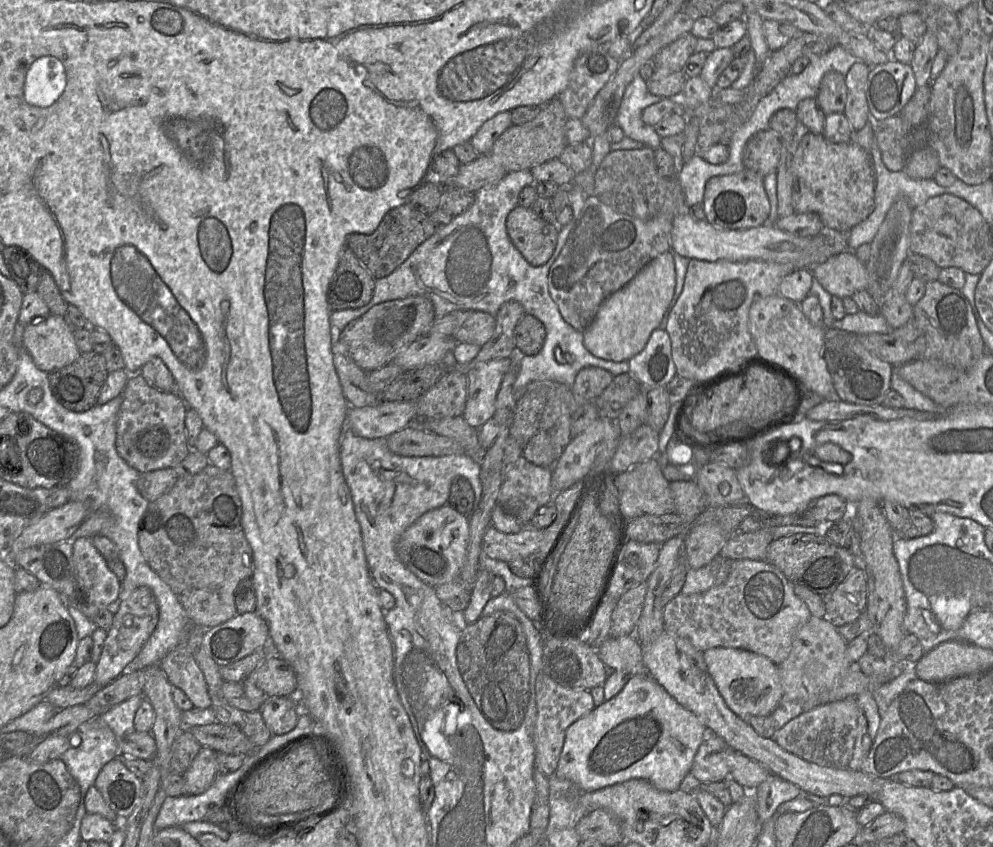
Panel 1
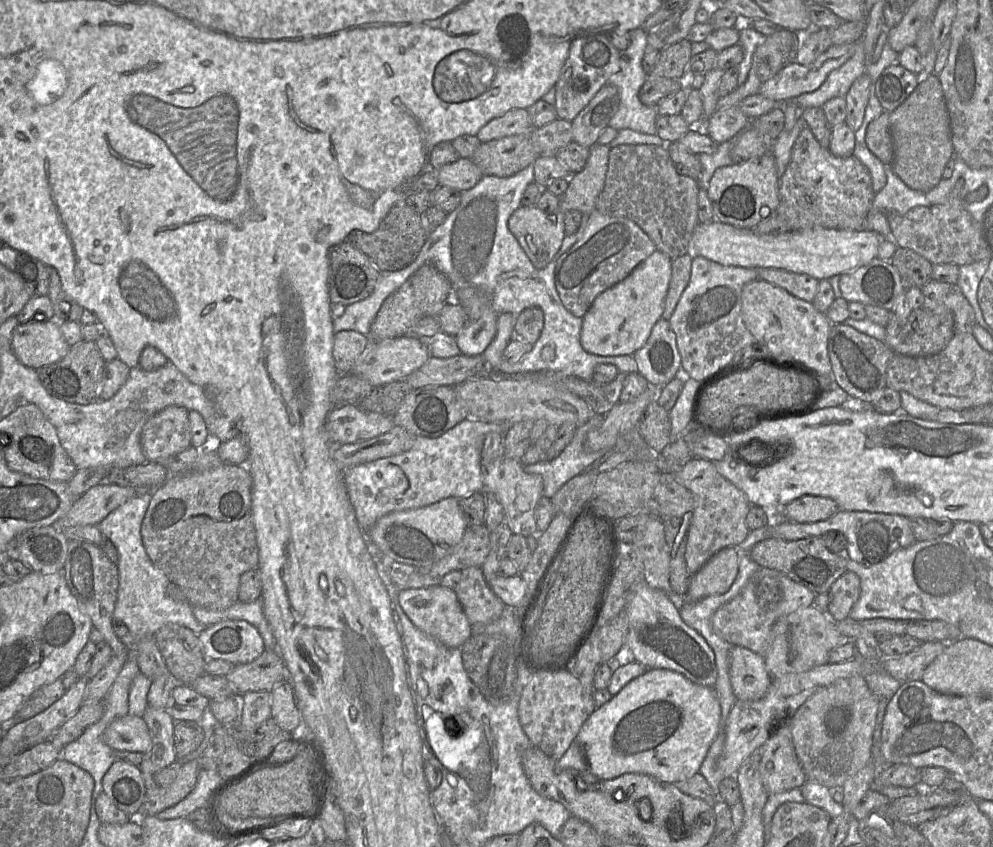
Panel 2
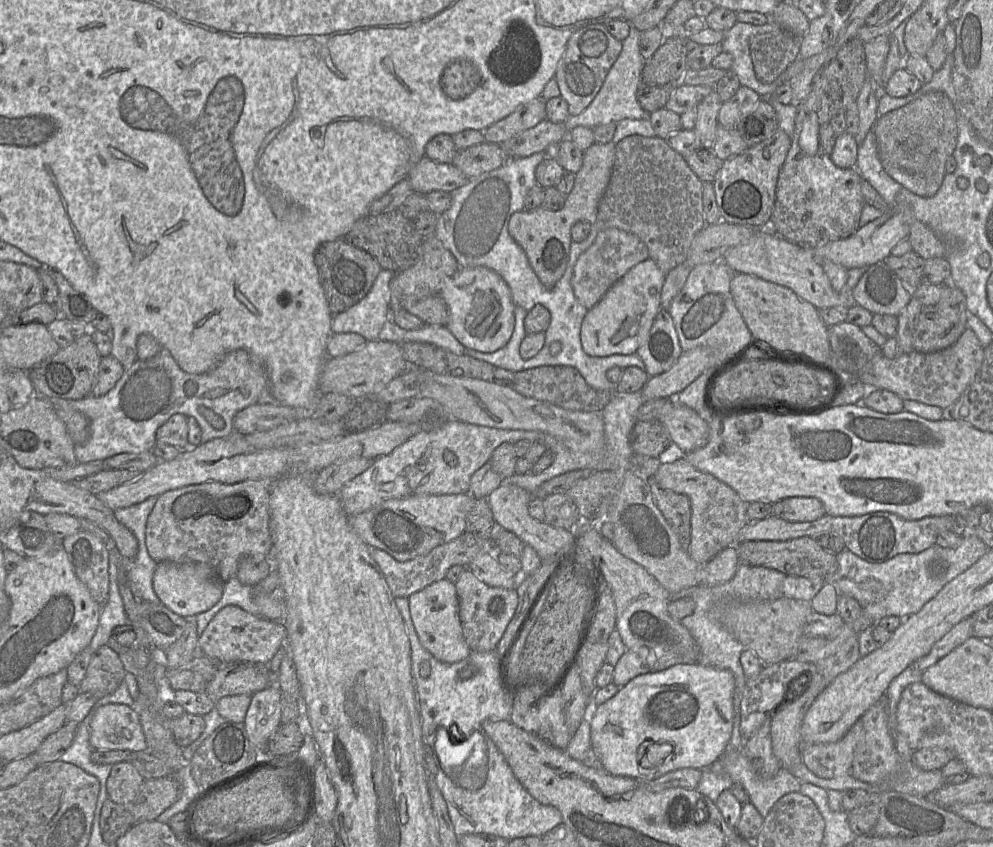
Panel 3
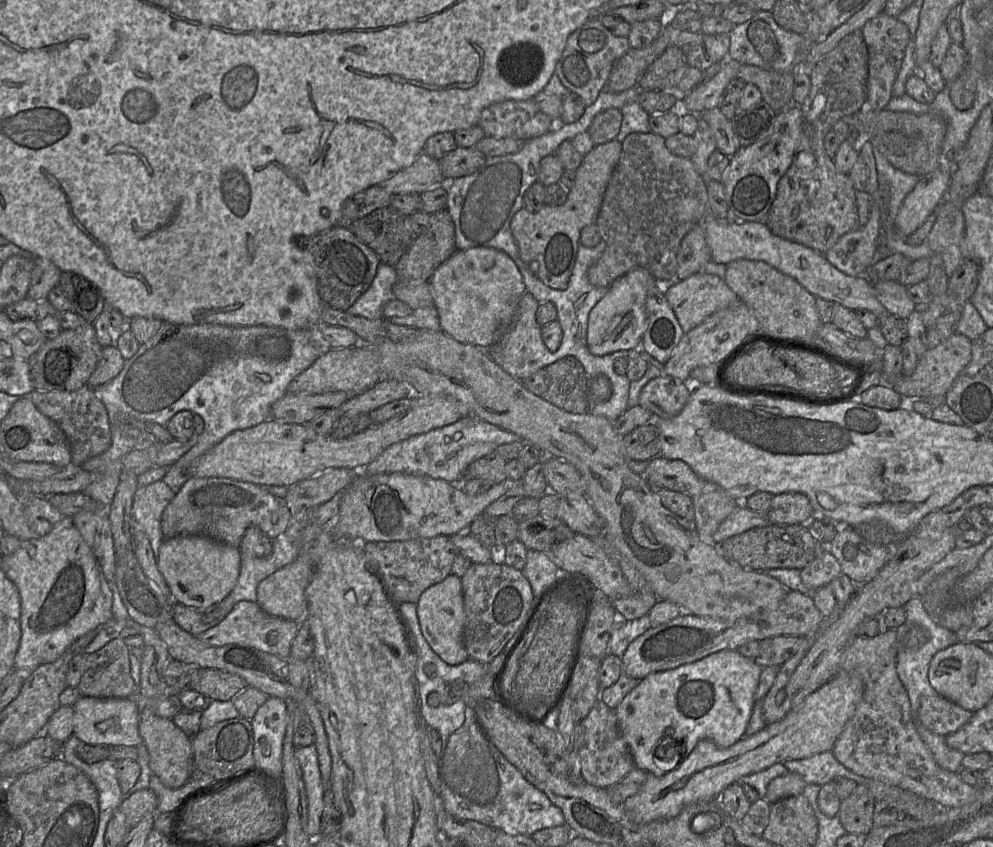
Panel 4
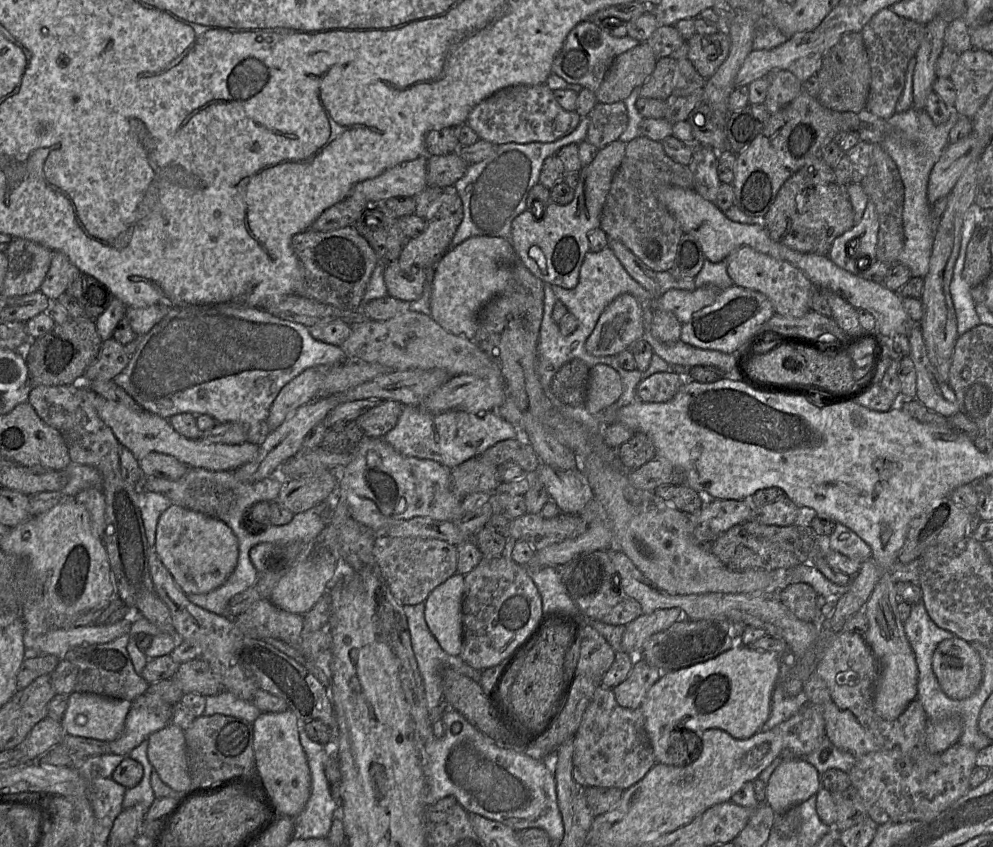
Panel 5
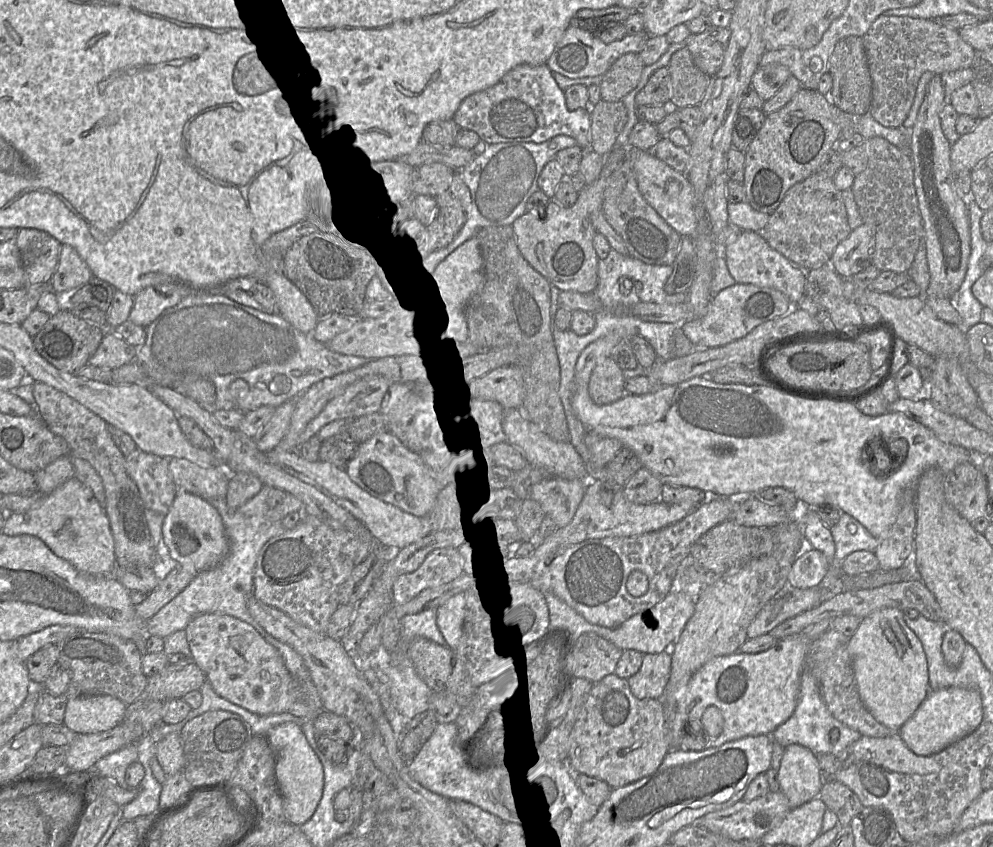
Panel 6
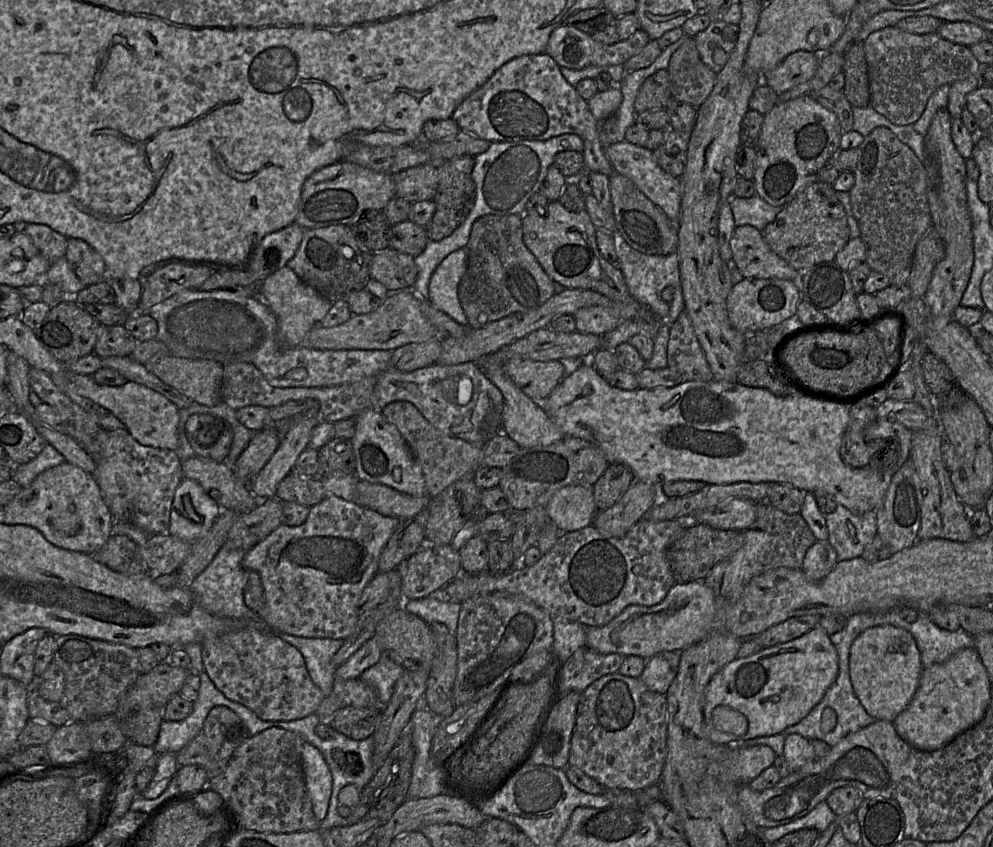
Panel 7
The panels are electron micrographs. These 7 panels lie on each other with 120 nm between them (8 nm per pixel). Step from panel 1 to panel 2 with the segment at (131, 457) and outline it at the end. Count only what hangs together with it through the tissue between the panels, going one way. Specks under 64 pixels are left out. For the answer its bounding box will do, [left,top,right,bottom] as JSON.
[140,406,191,462]

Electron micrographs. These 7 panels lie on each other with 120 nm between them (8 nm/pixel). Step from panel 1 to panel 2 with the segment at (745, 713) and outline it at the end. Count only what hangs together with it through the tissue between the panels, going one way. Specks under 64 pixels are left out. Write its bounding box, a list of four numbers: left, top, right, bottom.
[729,646,772,701]

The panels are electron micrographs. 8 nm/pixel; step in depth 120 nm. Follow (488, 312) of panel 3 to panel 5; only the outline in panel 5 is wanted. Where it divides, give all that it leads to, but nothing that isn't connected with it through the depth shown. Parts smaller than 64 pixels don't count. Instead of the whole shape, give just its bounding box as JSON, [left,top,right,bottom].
[431,236,517,341]

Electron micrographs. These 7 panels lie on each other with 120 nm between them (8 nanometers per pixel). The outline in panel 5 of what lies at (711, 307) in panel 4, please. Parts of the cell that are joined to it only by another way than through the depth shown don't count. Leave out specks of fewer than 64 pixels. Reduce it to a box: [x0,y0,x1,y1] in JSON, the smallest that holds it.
[655,286,720,324]

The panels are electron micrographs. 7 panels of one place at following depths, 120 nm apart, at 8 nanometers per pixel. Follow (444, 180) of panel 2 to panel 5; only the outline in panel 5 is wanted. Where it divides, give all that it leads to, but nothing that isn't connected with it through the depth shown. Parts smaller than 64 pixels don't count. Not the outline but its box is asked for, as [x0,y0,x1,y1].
[350,155,427,203]

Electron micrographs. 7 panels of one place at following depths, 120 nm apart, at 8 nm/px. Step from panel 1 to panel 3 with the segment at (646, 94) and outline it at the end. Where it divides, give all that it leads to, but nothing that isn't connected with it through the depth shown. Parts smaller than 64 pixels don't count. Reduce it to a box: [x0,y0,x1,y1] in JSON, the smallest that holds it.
[564,26,648,131]

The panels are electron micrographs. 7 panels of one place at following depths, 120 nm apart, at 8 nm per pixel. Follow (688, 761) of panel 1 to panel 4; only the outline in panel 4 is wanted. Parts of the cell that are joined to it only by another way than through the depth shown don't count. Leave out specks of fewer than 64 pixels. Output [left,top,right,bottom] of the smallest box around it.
[614,650,762,776]

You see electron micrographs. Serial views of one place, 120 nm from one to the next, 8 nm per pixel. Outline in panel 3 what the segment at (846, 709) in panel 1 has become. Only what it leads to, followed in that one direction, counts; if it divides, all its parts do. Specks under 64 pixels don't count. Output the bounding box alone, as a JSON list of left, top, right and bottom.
[801,718,863,779]

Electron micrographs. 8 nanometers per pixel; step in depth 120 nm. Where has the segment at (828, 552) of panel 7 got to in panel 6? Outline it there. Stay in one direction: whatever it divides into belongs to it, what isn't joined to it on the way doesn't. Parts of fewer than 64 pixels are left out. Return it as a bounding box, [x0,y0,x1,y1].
[788,548,831,588]

